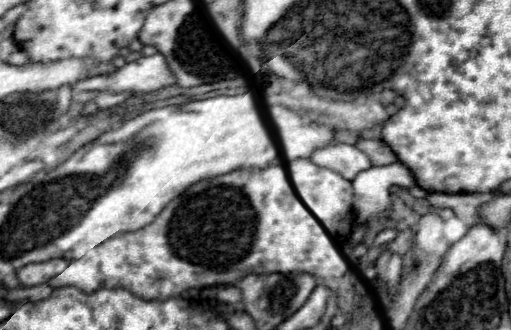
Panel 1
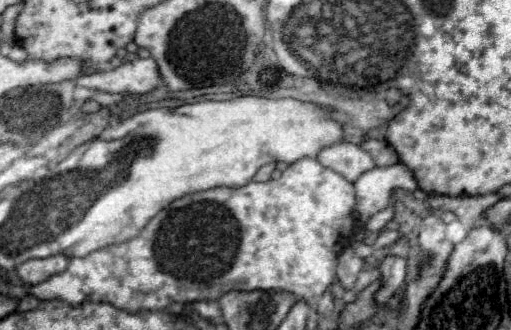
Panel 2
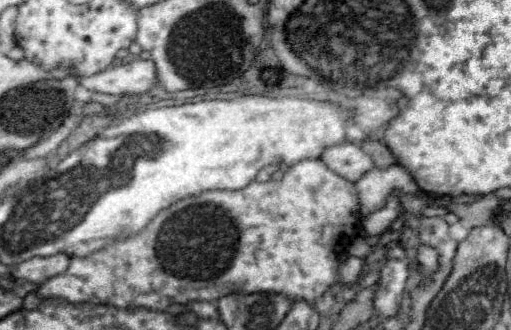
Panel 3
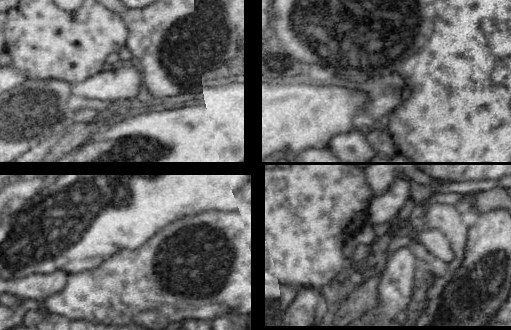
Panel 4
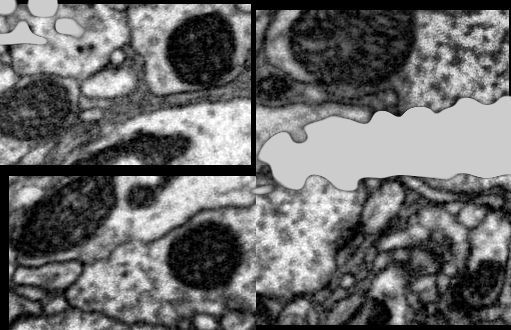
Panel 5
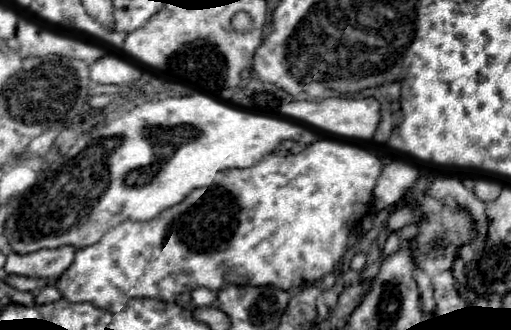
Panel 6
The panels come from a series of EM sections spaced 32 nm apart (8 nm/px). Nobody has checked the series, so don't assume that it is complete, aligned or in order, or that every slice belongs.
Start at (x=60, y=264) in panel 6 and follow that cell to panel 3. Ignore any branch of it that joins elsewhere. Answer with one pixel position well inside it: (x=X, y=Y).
(x=38, y=271)

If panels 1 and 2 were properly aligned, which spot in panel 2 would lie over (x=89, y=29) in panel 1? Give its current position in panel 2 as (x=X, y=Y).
(x=87, y=28)

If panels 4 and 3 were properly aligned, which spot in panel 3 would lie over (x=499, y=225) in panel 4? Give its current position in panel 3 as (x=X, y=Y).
(x=492, y=238)

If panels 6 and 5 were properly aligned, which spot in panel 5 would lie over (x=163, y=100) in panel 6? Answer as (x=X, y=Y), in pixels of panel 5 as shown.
(x=157, y=111)

